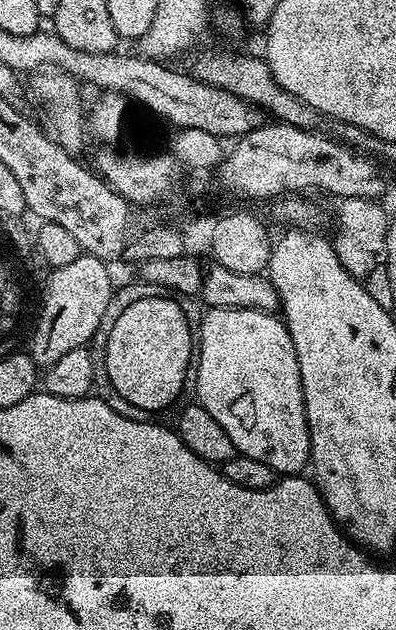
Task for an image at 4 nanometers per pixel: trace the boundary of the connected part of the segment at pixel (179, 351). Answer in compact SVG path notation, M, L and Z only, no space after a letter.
M169 297L154 304L140 304L136 310L123 314L115 326L109 340L109 378L115 378L117 392L140 408L161 412L166 406L175 406L185 379L185 370L189 364L190 342L193 333L186 322L185 312L174 297Z

